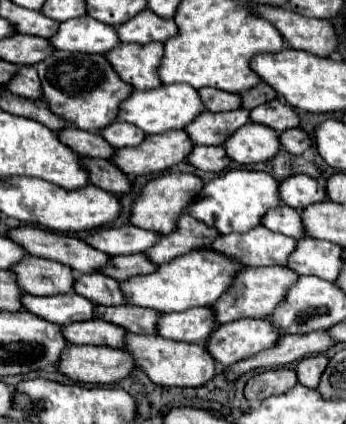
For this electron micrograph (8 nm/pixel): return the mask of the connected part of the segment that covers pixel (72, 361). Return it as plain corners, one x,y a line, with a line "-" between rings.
71,346
59,362
59,372
89,384
115,384
137,370
133,356
123,348

